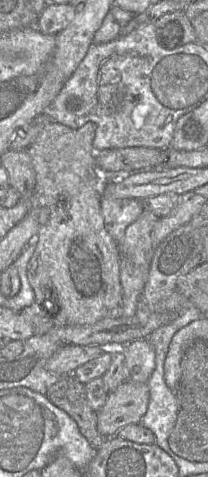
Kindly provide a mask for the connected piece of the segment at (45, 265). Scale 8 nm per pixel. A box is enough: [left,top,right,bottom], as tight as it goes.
[26,120,122,326]

